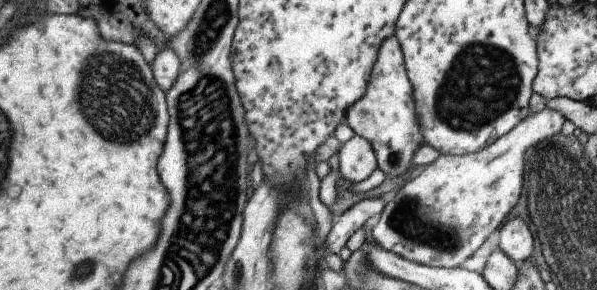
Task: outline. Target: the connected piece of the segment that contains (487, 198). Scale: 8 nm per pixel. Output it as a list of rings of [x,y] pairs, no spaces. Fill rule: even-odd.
[[[544,108],[541,112],[521,120],[513,129],[484,149],[463,156],[439,155],[418,177],[407,179],[395,193],[393,200],[385,205],[377,225],[371,231],[375,243],[402,259],[423,266],[460,267],[495,229],[505,223],[505,218],[517,203],[523,187],[525,149],[558,134],[564,120],[564,116],[559,112]]]

